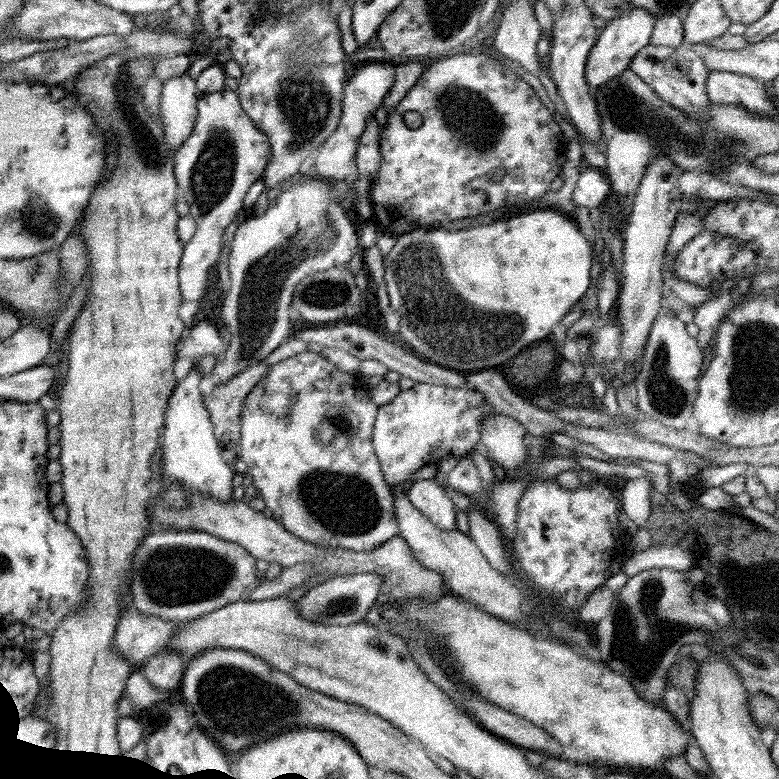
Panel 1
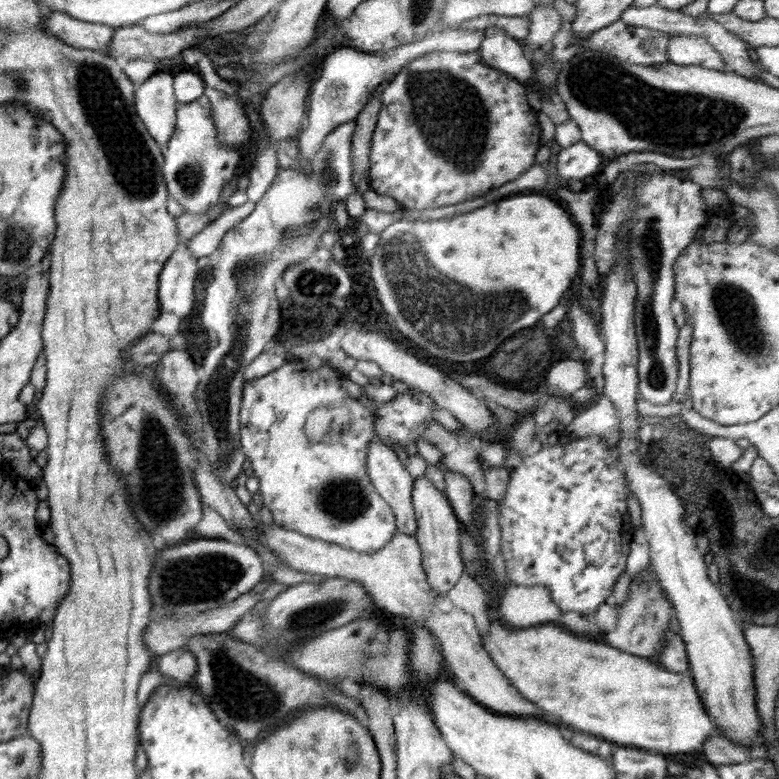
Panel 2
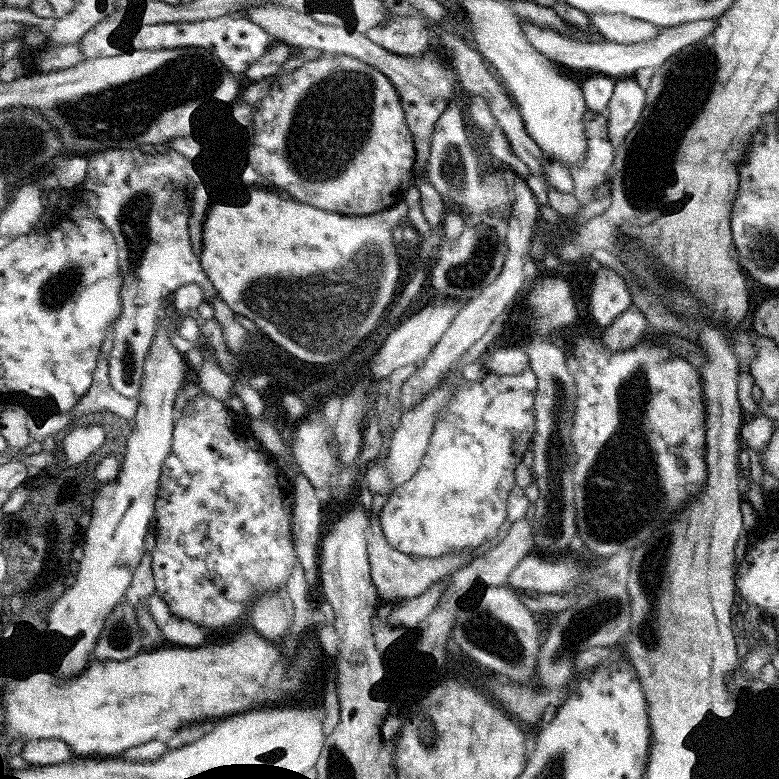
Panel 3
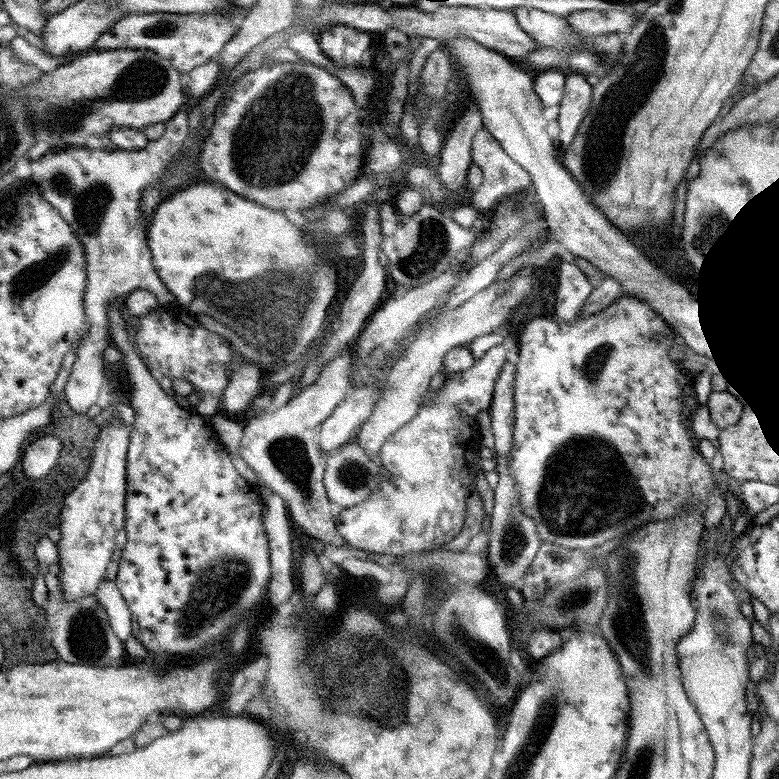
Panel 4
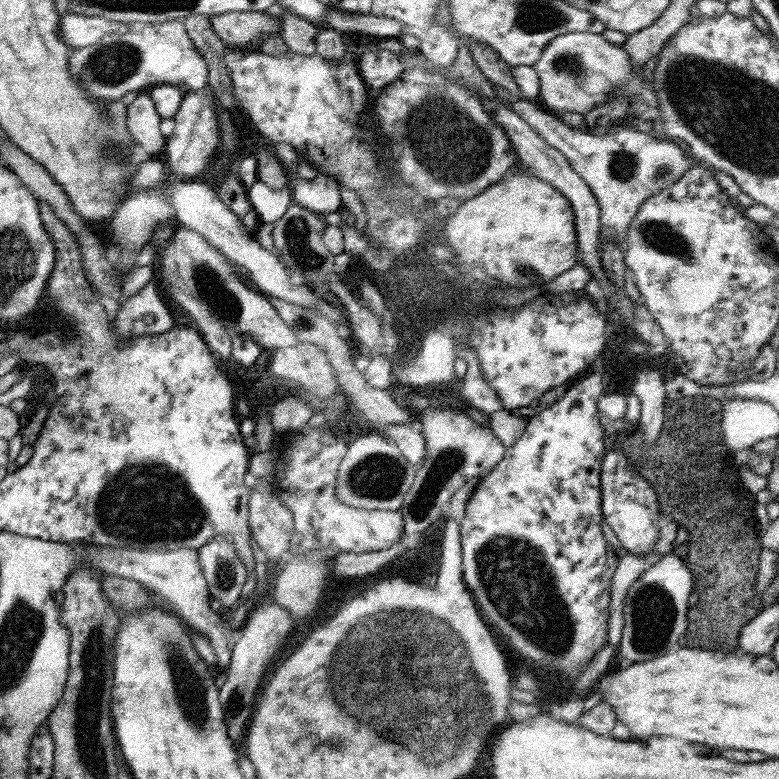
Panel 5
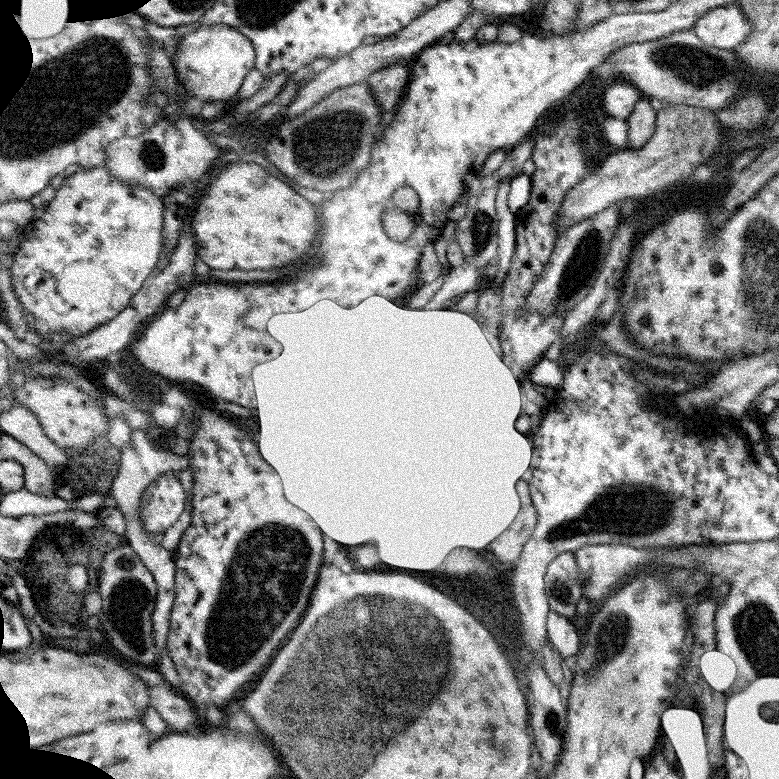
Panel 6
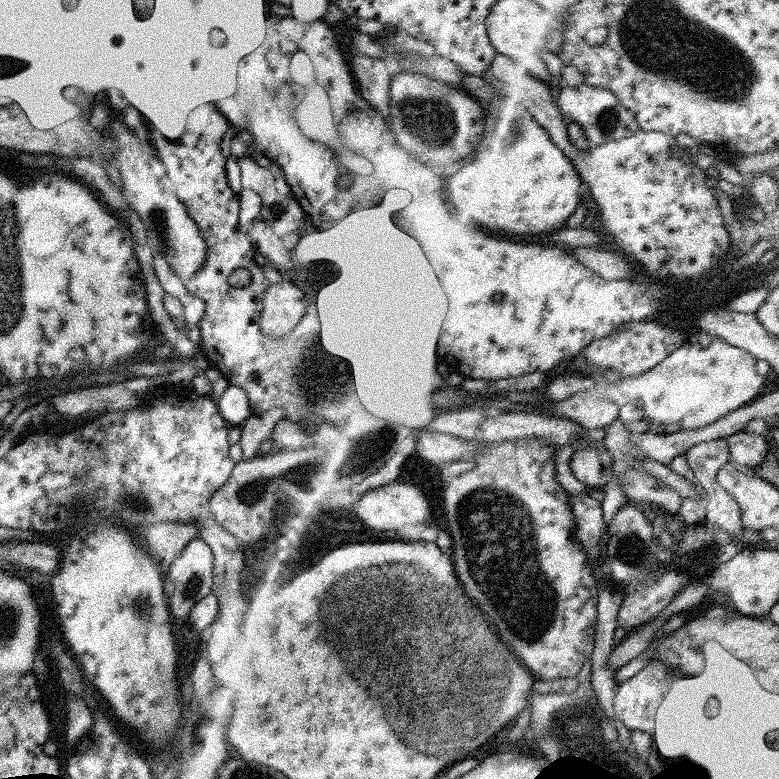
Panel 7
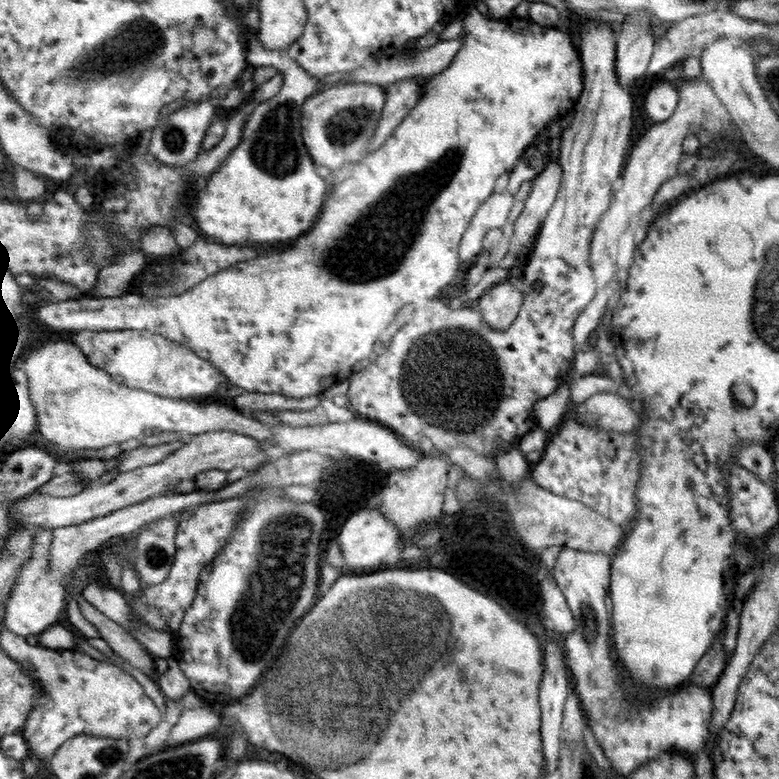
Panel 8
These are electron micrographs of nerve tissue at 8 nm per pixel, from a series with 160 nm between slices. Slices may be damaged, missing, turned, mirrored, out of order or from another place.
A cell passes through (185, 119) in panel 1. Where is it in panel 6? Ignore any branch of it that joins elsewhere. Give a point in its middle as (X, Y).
(641, 122)

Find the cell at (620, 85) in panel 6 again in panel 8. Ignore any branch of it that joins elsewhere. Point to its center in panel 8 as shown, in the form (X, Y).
(662, 99)

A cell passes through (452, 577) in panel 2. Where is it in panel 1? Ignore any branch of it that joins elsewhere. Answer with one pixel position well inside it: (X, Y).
(427, 495)

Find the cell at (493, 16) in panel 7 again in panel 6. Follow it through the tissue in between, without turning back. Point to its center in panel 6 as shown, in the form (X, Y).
(211, 62)

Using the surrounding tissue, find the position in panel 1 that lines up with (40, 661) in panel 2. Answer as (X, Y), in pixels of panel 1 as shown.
(31, 649)

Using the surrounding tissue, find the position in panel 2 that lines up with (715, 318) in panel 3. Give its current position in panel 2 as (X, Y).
(63, 318)

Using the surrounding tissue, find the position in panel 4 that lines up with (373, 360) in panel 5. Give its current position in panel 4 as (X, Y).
(359, 359)

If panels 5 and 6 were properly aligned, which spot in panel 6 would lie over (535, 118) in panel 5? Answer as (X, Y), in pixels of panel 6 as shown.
(243, 118)

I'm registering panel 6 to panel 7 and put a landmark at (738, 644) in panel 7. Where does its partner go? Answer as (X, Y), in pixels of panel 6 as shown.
(31, 680)

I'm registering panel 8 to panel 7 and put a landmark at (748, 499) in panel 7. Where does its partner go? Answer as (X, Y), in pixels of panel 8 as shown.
(29, 515)

